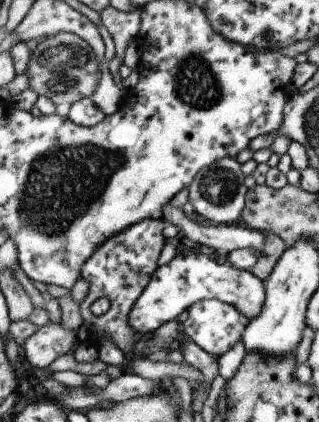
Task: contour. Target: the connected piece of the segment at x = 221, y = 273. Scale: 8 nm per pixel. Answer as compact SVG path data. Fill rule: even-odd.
M180 248L180 252L170 263L159 267L152 276L150 285L132 308L132 327L142 335L153 335L160 325L176 320L182 311L187 311L195 303L204 300L219 300L234 305L242 315L254 321L264 311L267 289L265 282L259 276L248 270L228 265L227 262L221 262L211 252L205 252L203 249L196 251L196 249Z

